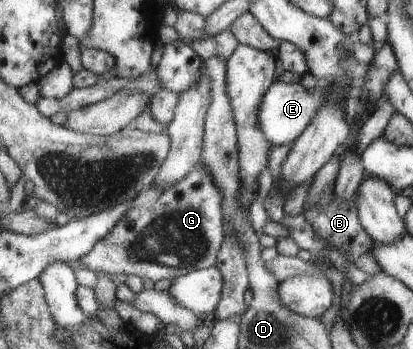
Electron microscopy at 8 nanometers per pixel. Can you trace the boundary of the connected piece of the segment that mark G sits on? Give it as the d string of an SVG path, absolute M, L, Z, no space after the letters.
M200 163L173 188L146 188L135 198L132 209L116 229L101 239L76 265L94 273L135 275L154 283L167 278L172 281L217 266L225 239L223 201L210 170Z

